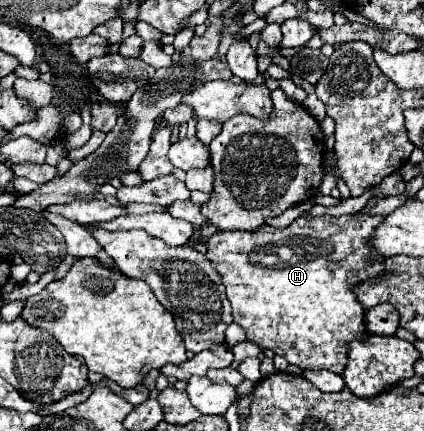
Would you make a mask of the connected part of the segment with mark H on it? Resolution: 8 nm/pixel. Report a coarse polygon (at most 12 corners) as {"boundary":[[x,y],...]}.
{"boundary":[[381,216],[217,232],[247,340],[341,374]]}

